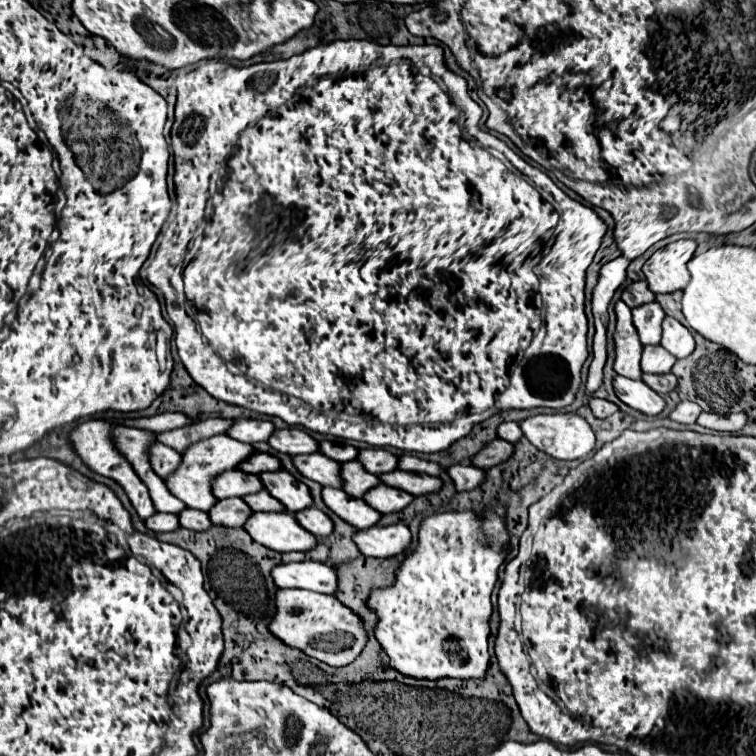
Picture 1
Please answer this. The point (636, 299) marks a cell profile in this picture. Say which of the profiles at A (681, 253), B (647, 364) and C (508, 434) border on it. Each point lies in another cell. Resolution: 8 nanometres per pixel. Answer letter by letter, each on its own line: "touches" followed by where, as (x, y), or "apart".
A: touches (649, 287)
B: apart
C: apart

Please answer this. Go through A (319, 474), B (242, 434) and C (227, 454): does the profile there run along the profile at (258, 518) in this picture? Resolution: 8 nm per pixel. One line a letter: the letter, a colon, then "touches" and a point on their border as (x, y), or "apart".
A: apart
B: apart
C: apart

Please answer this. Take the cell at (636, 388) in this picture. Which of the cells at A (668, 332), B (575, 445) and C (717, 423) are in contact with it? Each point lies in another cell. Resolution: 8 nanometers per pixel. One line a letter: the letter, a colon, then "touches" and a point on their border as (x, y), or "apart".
A: apart
B: apart
C: apart

